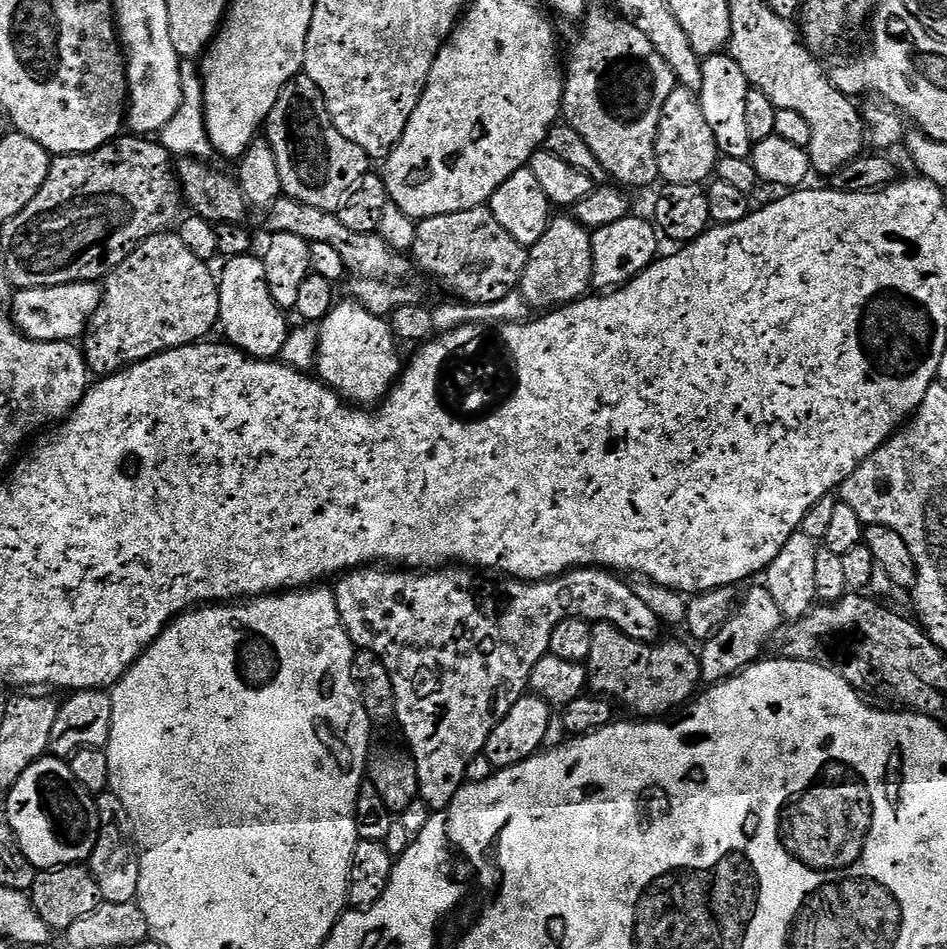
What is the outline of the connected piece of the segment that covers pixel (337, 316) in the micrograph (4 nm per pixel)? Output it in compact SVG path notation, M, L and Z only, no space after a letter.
M359 302L351 303L337 303L331 314L319 325L320 341L316 351L315 371L319 379L343 396L345 401L356 406L376 406L392 391L392 385L400 378L402 359L400 360L400 352L396 349L398 341L391 323L385 317L375 316Z

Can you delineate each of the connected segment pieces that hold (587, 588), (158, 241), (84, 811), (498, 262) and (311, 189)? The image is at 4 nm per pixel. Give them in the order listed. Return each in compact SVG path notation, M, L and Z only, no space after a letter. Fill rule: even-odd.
M365 566L343 573L335 581L337 584L334 584L338 614L346 634L357 649L373 652L386 666L386 670L390 674L390 682L394 682L395 723L400 724L401 730L404 731L404 736L408 739L409 744L407 747L417 764L418 782L420 783L419 799L427 802L429 808L433 810L450 806L454 794L458 794L458 790L466 783L466 766L470 766L470 762L474 762L474 758L483 753L494 726L498 726L498 722L502 722L502 718L506 718L506 714L510 714L510 706L514 706L514 702L518 702L518 698L529 691L530 674L536 663L544 656L549 655L550 634L554 634L554 626L558 626L558 622L562 622L567 616L580 616L591 625L609 624L614 626L618 630L622 630L622 634L626 634L630 639L640 640L644 644L661 639L662 625L658 614L654 614L654 610L649 610L643 604L642 598L638 598L638 594L632 592L632 584L629 581L624 581L627 579L603 568L573 568L570 572L553 576L551 580L537 580L535 582L504 578L501 579L501 584L476 584L475 574L477 575L468 566L440 566L435 570L421 571L419 574L412 570L393 570L388 566Z
M175 231L159 232L139 244L126 262L102 281L100 305L82 337L82 351L89 373L96 378L113 376L159 352L207 341L212 328L214 332L220 322L220 286L214 272L208 268L211 268L209 261L193 254Z
M51 754L45 755L43 760L34 762L12 788L7 789L8 816L6 823L14 830L26 858L38 870L62 868L66 864L80 864L87 861L92 855L94 846L98 842L98 810L96 809L96 796L87 792L74 778L68 760L57 758Z
M487 206L419 221L410 256L415 267L417 264L426 275L449 284L461 301L470 304L498 302L498 298L517 291L528 261L528 252L502 230Z
M295 76L282 86L282 94L278 94L278 102L274 102L274 110L268 115L266 139L274 146L274 158L278 158L283 195L306 206L339 213L344 200L359 186L360 179L369 175L370 158L366 150L354 146L350 138L342 138L330 118L322 90L314 86L309 76Z

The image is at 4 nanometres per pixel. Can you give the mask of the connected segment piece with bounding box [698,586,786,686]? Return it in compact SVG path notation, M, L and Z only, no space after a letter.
M767 587L752 588L743 593L732 617L720 627L709 640L703 641L699 649L700 678L705 685L721 684L728 677L749 668L765 655L764 647L771 645L772 637L786 623L782 610L778 610L774 598L770 598Z

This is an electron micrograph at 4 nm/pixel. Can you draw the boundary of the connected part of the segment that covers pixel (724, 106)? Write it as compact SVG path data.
M727 54L707 57L702 63L702 88L698 99L702 106L702 114L706 114L706 122L710 122L710 130L714 130L714 142L721 156L749 159L752 155L752 139L746 127L746 94L749 90L746 74L738 62L734 62Z

